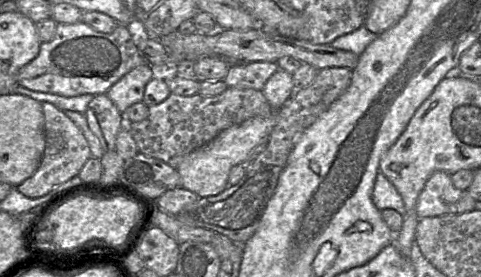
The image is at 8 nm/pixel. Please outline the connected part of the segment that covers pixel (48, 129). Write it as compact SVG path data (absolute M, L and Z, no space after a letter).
M43 102L45 120L45 148L39 167L34 174L16 188L28 198L46 195L56 186L77 176L86 161L92 157L86 138L65 113L51 103Z

